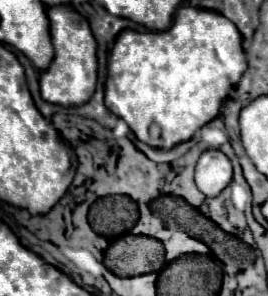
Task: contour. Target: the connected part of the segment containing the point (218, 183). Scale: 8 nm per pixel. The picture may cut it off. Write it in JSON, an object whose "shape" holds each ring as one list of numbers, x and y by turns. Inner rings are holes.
{"shape":[[205,151,195,169,195,183,207,197,217,197,231,181,231,161,223,151]]}

